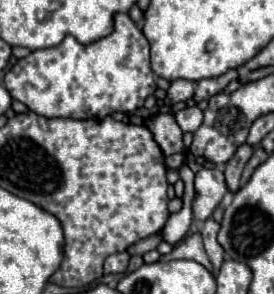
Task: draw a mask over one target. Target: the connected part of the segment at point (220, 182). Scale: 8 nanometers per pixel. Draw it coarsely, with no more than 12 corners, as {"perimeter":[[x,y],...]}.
{"perimeter":[[223,170],[195,174],[193,218],[205,222],[227,192]]}

